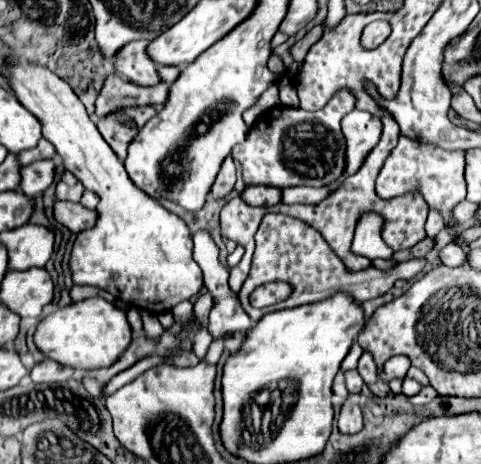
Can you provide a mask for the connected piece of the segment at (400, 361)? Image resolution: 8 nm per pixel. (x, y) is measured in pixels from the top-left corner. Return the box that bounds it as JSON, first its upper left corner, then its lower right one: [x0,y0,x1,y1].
[380,356,410,382]

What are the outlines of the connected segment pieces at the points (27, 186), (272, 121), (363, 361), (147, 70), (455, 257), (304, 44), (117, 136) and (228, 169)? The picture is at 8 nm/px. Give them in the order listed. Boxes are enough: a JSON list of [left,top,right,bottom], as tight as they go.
[[20,160,56,198],[232,88,356,186],[358,352,378,386],[116,40,160,86],[438,244,464,266],[290,26,322,62],[96,106,156,160],[212,156,236,200]]

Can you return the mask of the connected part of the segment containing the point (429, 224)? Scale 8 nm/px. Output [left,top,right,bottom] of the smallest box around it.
[425,210,444,237]

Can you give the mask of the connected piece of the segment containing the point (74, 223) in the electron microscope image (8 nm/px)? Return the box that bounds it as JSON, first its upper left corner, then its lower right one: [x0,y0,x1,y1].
[54,202,98,234]

